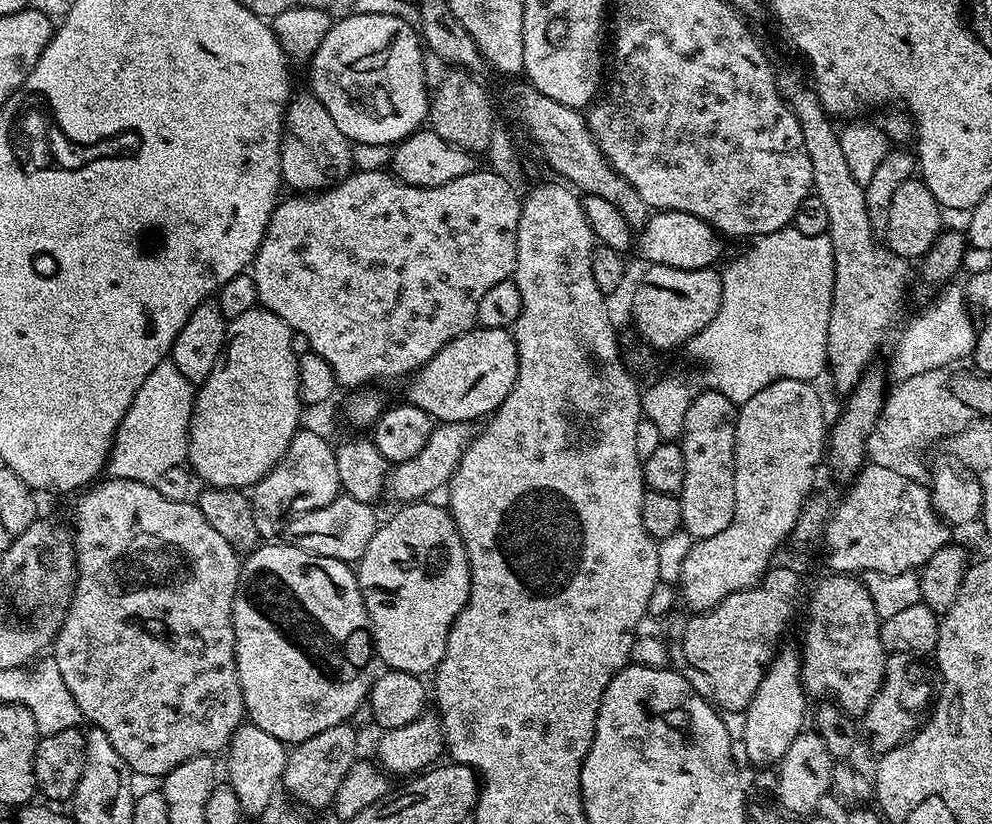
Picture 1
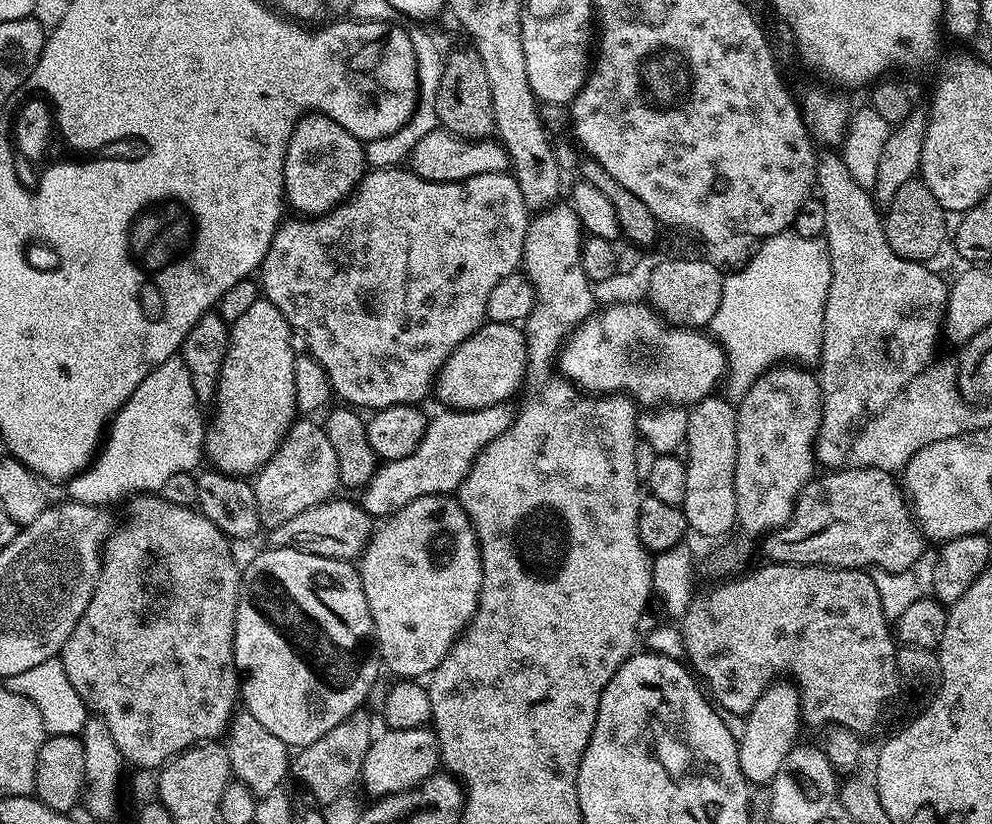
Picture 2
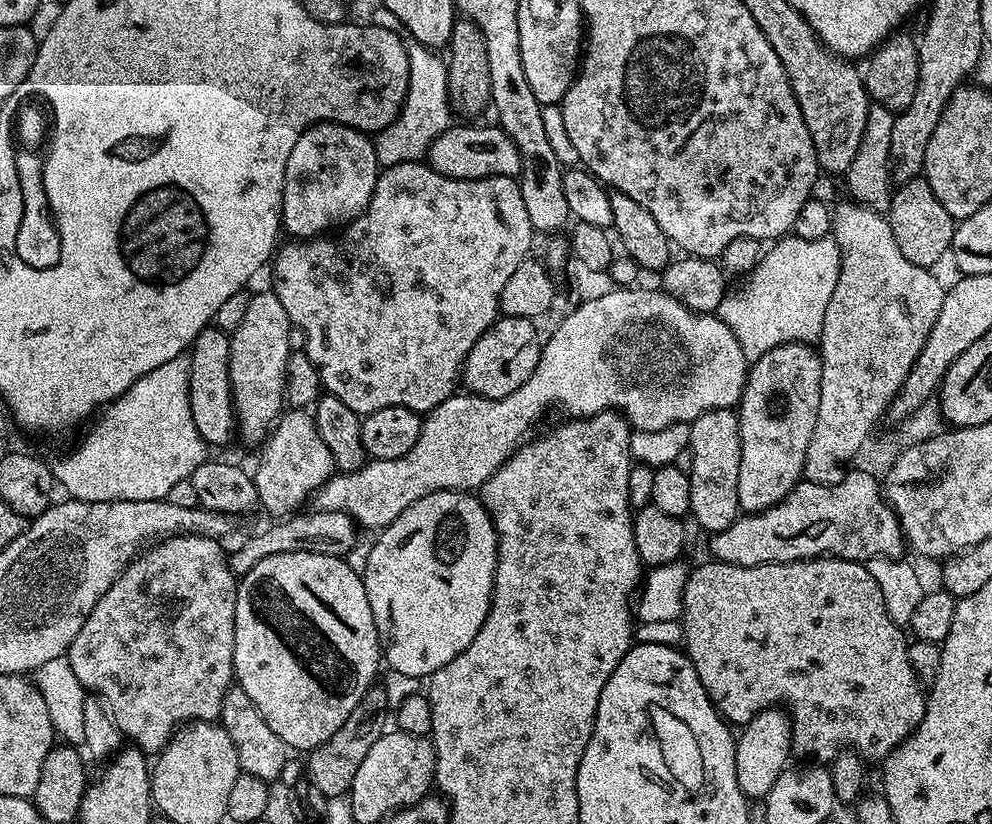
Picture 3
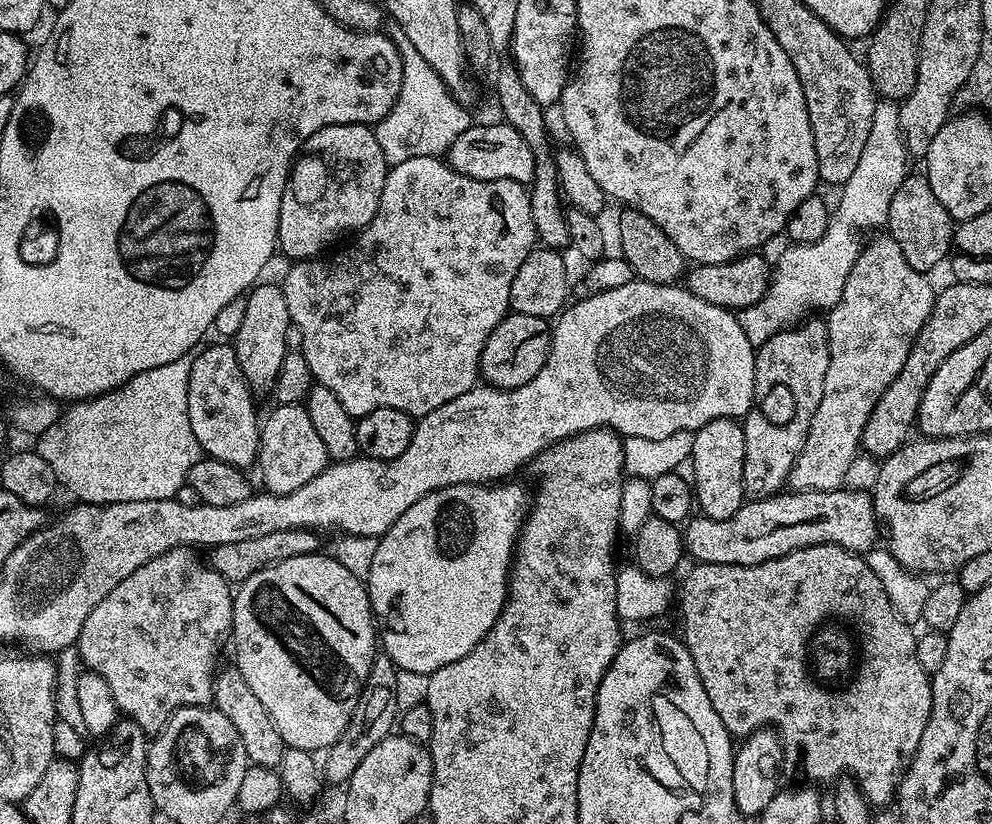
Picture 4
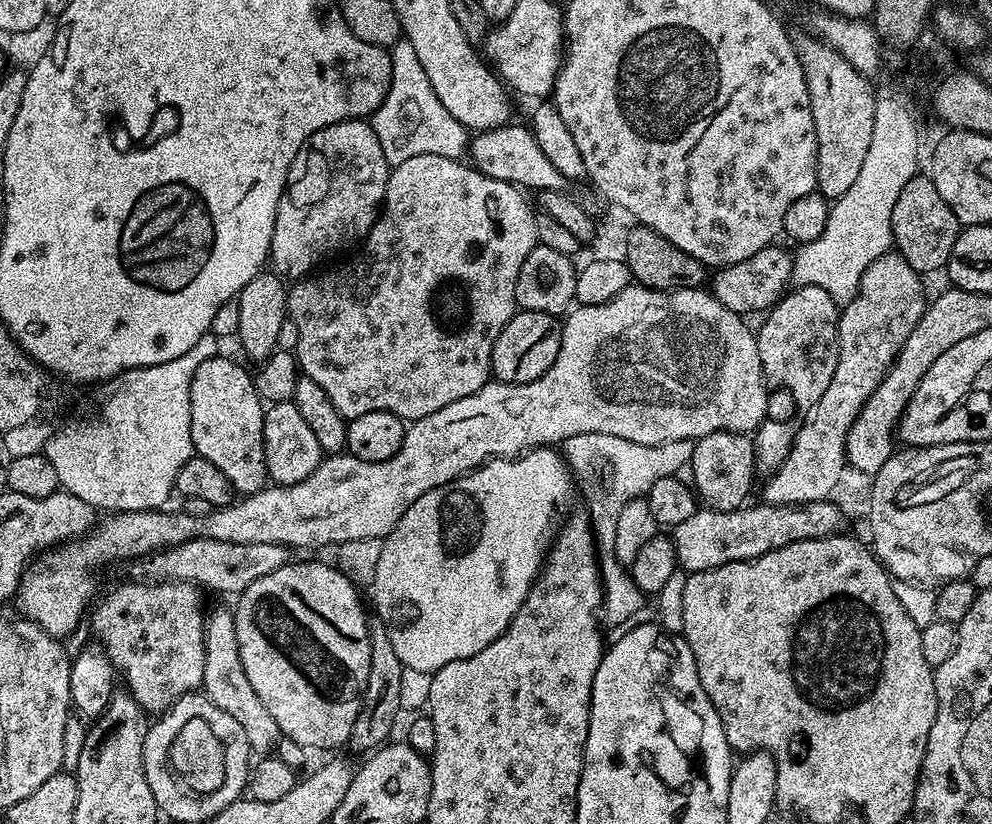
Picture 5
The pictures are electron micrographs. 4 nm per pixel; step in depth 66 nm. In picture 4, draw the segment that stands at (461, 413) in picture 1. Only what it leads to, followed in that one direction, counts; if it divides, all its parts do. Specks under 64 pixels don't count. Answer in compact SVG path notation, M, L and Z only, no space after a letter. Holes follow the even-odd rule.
M512 312L494 326L482 350L480 376L483 383L493 388L517 388L530 382L530 378L542 370L551 345L552 328L545 317Z

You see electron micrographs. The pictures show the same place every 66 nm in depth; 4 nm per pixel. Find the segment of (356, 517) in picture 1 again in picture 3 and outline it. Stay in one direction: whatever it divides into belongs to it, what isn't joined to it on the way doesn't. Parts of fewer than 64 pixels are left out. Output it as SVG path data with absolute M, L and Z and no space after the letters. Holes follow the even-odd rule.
M311 510L305 516L292 514L287 518L277 519L276 524L256 532L236 553L228 556L228 566L237 577L245 576L262 558L270 558L274 554L290 554L291 552L313 552L327 556L345 557L358 543L358 525L344 512L322 512Z

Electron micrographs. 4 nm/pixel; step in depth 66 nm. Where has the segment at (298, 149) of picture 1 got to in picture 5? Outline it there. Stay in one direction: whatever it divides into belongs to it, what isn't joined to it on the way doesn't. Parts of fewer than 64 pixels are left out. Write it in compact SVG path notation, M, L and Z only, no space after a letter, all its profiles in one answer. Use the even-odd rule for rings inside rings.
M367 119L343 120L314 133L304 144L304 149L294 158L288 171L284 193L278 202L270 253L271 267L281 277L295 282L319 269L323 265L320 263L327 256L334 255L339 248L363 241L369 230L375 226L376 217L380 214L389 171L390 165L386 162L386 154L382 154L378 134L374 134Z

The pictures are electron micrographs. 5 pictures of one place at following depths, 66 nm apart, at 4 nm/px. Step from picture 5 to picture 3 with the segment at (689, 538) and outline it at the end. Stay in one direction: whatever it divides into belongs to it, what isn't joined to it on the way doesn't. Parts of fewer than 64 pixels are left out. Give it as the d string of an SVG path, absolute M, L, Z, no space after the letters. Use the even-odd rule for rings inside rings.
M845 471L836 484L819 484L801 479L782 502L761 512L737 516L726 530L711 533L708 548L724 564L758 566L837 556L867 562L875 556L900 558L906 541L894 510L884 499L882 484L870 474Z

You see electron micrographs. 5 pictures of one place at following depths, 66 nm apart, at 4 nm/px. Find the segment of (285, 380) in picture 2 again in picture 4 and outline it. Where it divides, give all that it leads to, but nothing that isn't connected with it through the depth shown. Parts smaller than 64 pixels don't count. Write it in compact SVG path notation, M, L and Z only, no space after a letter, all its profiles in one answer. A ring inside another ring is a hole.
M260 282L247 293L246 315L242 327L234 338L236 357L248 387L253 390L271 389L278 376L282 358L290 349L286 346L286 330L292 319L286 306L284 289L279 283L264 284Z

